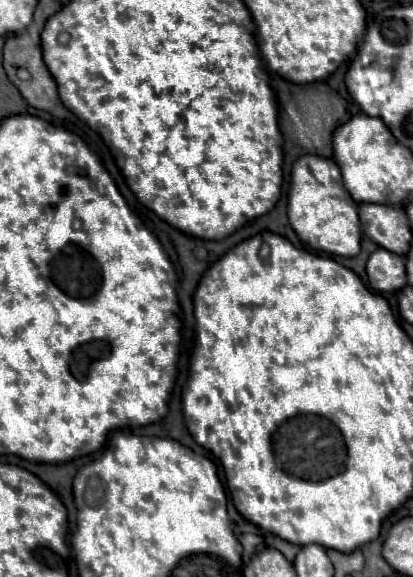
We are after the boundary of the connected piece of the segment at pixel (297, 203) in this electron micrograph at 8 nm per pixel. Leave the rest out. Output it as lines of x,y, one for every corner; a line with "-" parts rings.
303,155
293,163
289,191
289,223
311,249
321,249
333,255
355,257
361,247
361,229
357,203
343,185
341,171
333,159
319,155

